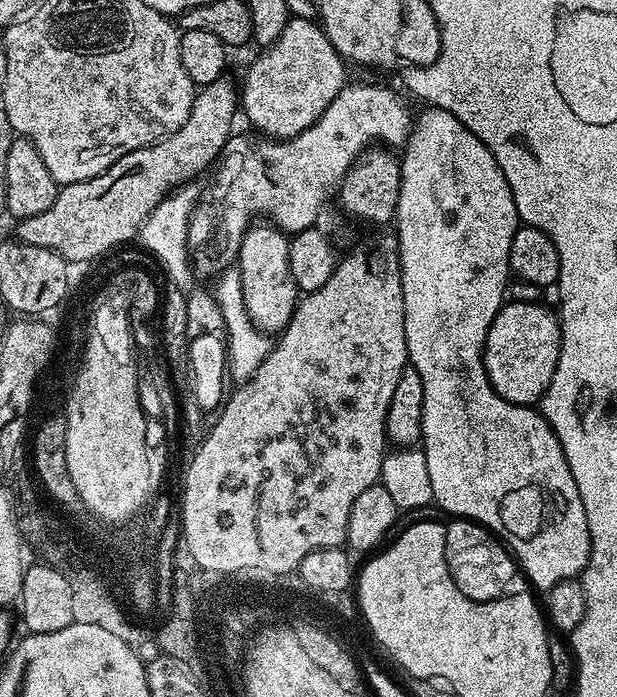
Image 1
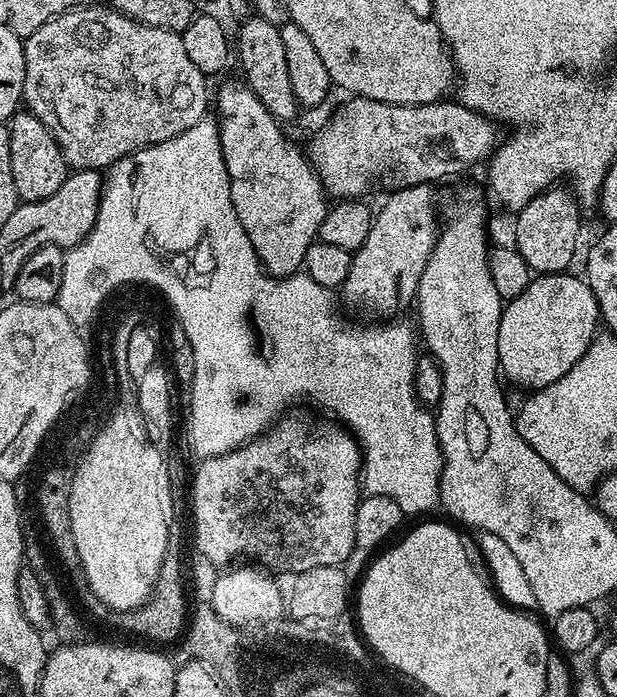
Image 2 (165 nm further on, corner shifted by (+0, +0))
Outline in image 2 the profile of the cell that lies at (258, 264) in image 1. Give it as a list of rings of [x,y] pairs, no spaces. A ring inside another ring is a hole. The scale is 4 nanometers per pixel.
[[[237,82],[237,84],[224,84],[220,88],[220,93],[215,93],[214,96],[214,108],[220,111],[219,126],[220,126],[220,149],[224,155],[224,169],[228,172],[228,181],[230,182],[230,198],[232,199],[232,208],[236,212],[236,216],[240,219],[240,224],[246,230],[246,234],[250,238],[250,242],[254,246],[256,256],[260,260],[260,263],[267,275],[272,278],[288,278],[293,274],[301,271],[304,263],[304,255],[306,250],[317,239],[322,222],[326,218],[330,207],[329,197],[324,190],[324,183],[316,175],[315,168],[306,159],[305,153],[300,152],[291,144],[290,141],[284,137],[284,132],[281,125],[278,123],[275,116],[271,116],[266,110],[266,106],[262,106],[262,102],[248,89],[248,85],[243,82]]]

